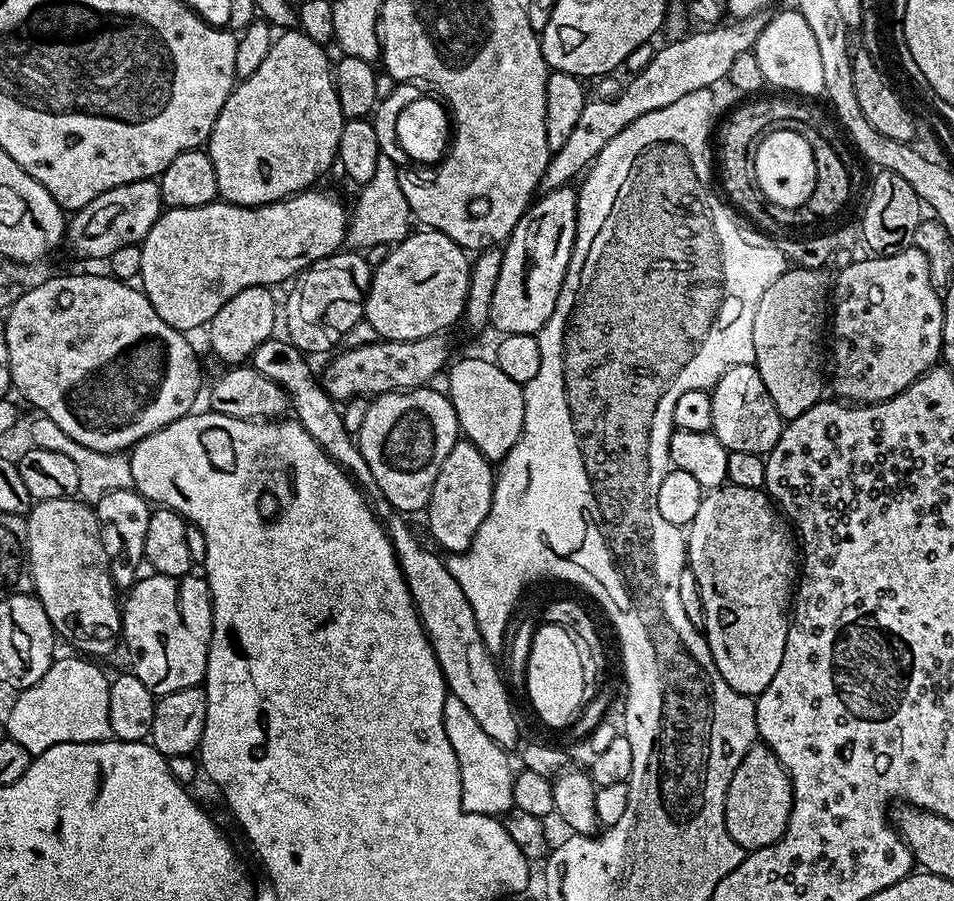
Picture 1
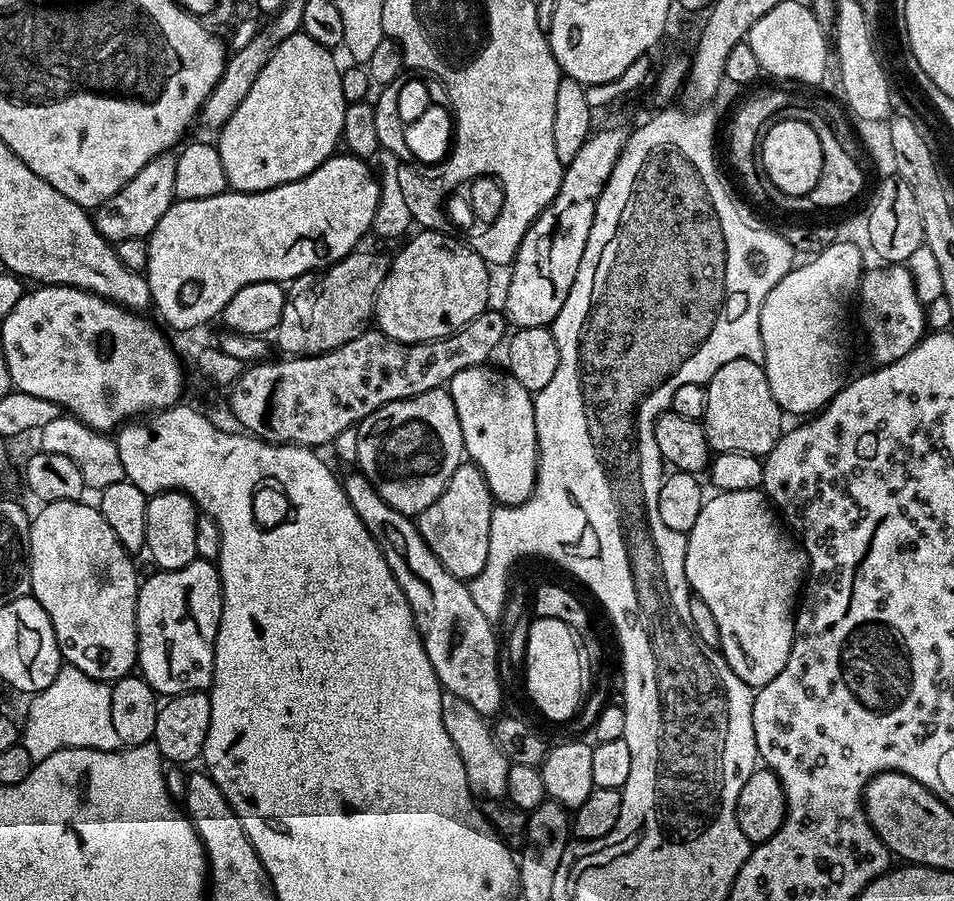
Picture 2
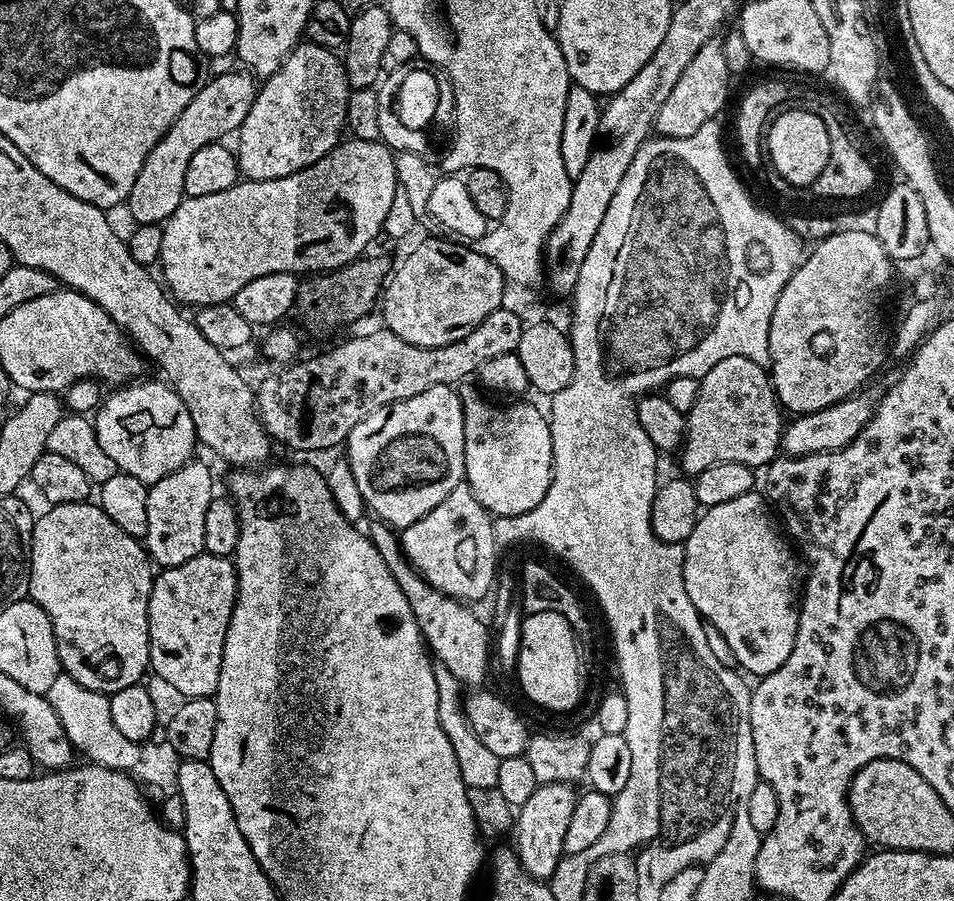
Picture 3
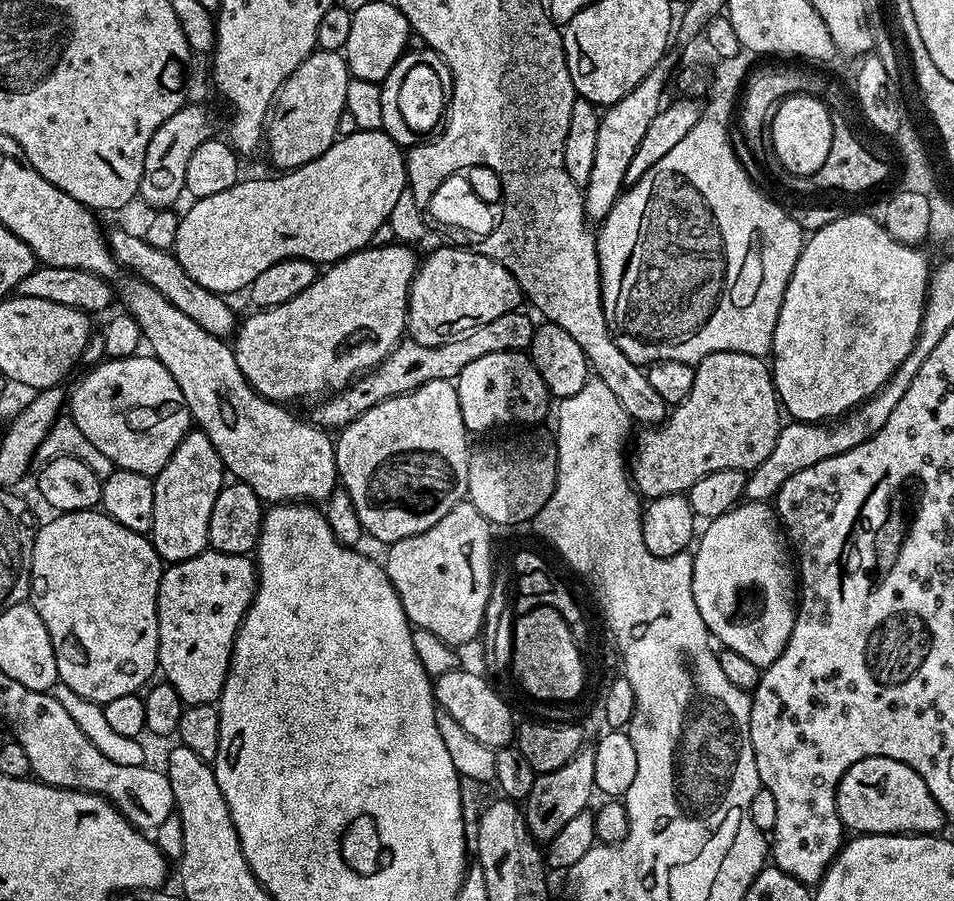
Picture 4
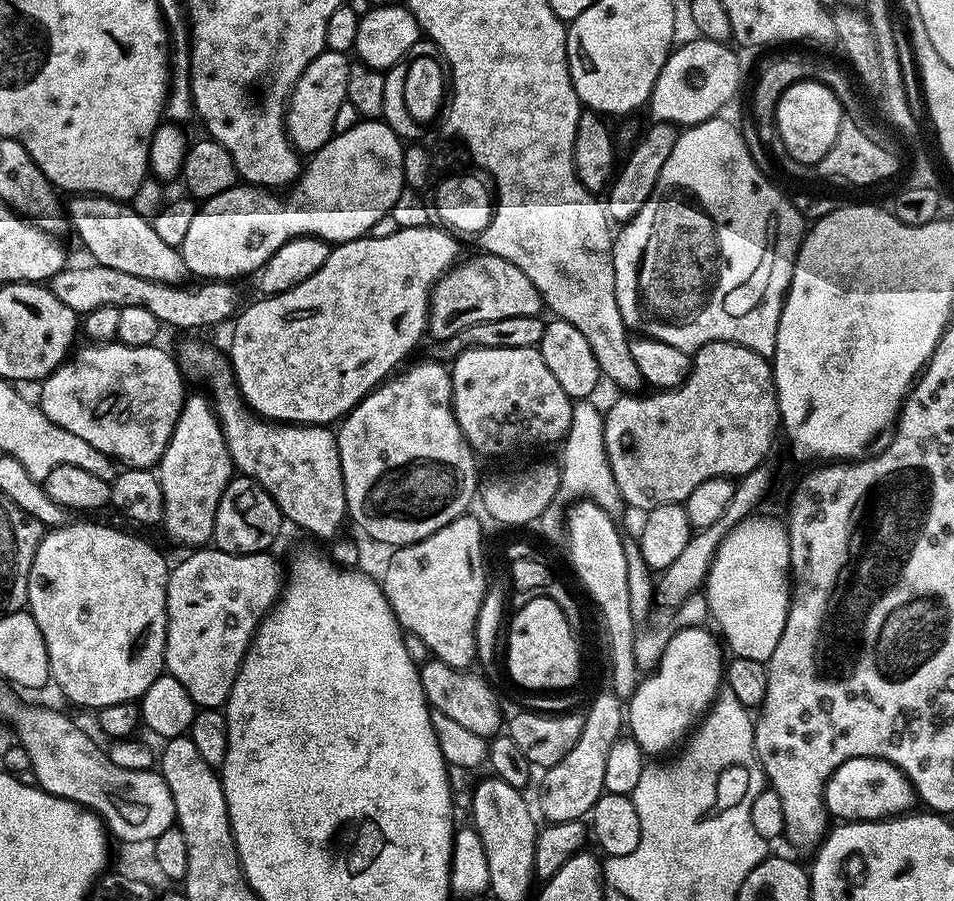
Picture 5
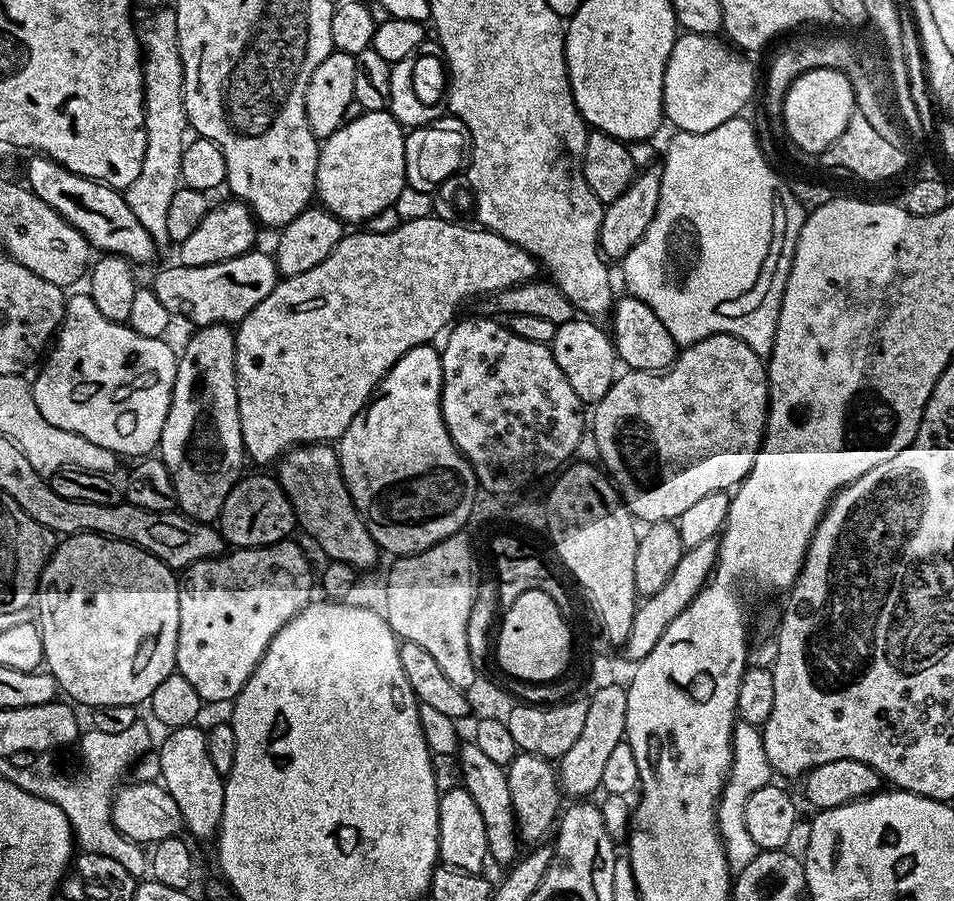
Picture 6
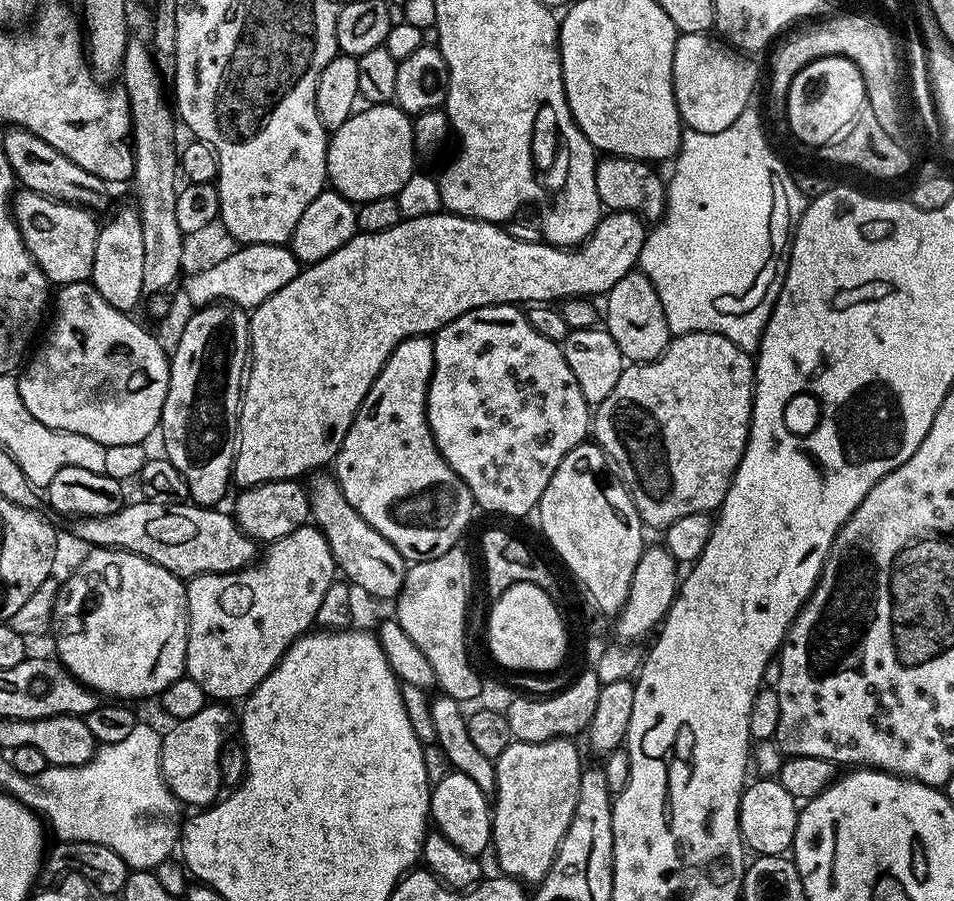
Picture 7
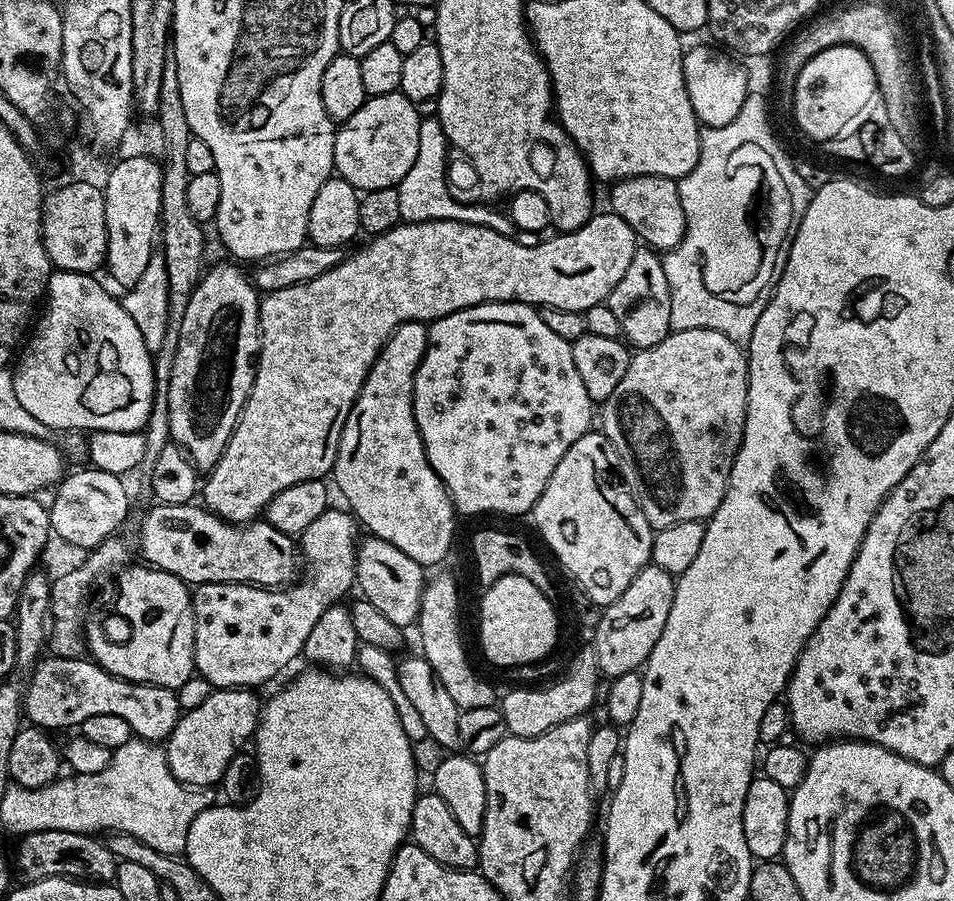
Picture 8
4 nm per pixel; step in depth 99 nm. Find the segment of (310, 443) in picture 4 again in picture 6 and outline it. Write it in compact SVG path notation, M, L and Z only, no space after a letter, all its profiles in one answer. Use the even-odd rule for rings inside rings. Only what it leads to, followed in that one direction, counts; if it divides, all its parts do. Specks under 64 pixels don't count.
M331 443L305 444L290 449L275 465L274 475L288 495L297 525L304 527L305 534L325 552L328 560L346 562L357 570L375 566L376 543L346 490L340 457Z

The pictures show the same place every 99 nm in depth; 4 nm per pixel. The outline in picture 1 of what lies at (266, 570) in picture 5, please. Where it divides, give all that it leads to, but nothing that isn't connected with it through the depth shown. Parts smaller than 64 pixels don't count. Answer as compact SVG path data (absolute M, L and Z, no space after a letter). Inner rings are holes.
M200 574L186 576L158 576L137 579L127 589L128 601L122 604L122 644L128 647L132 659L131 675L138 677L142 686L159 698L187 688L203 685L208 665L208 647L212 641L212 596L208 592L208 582Z

